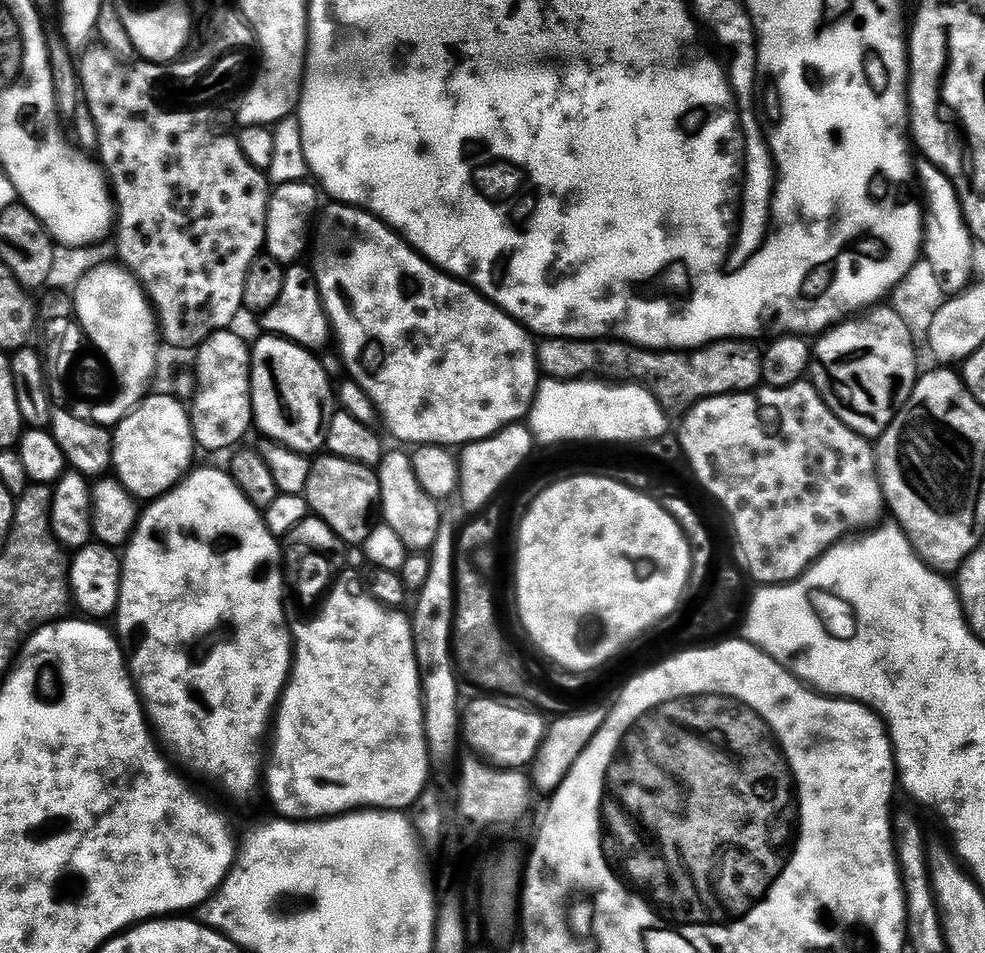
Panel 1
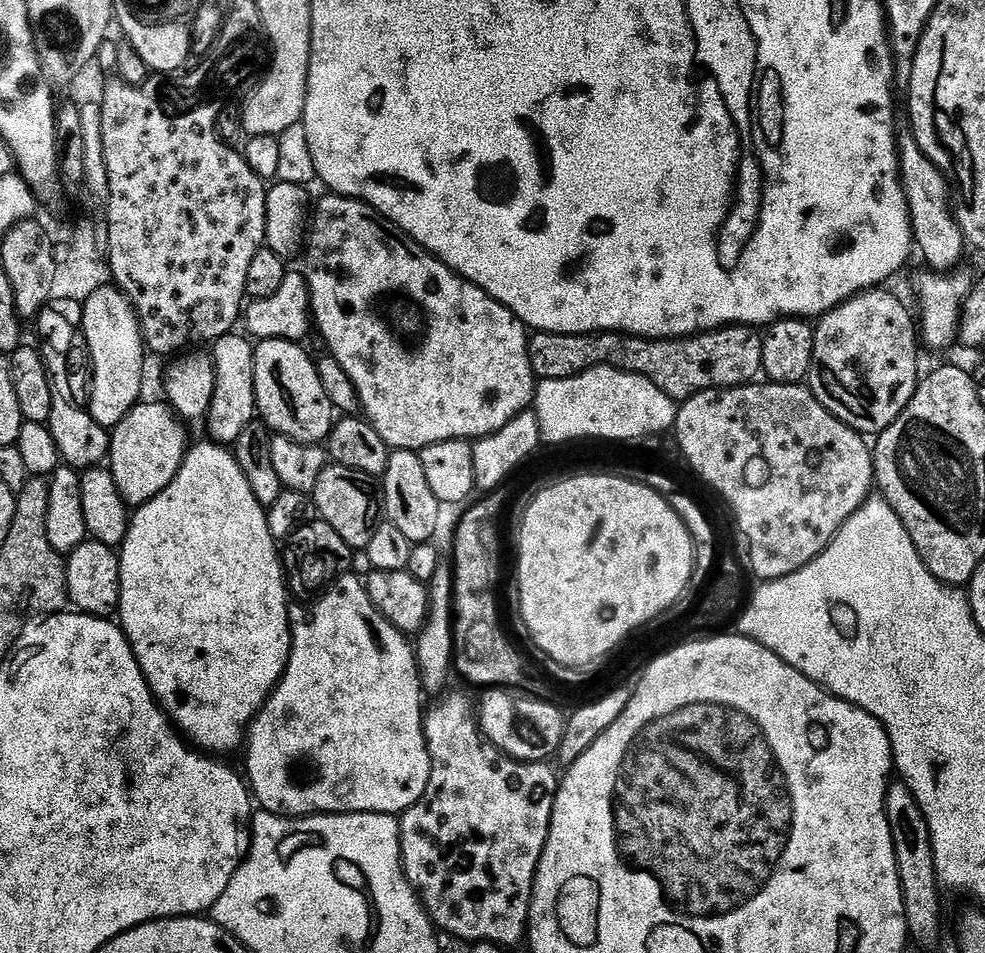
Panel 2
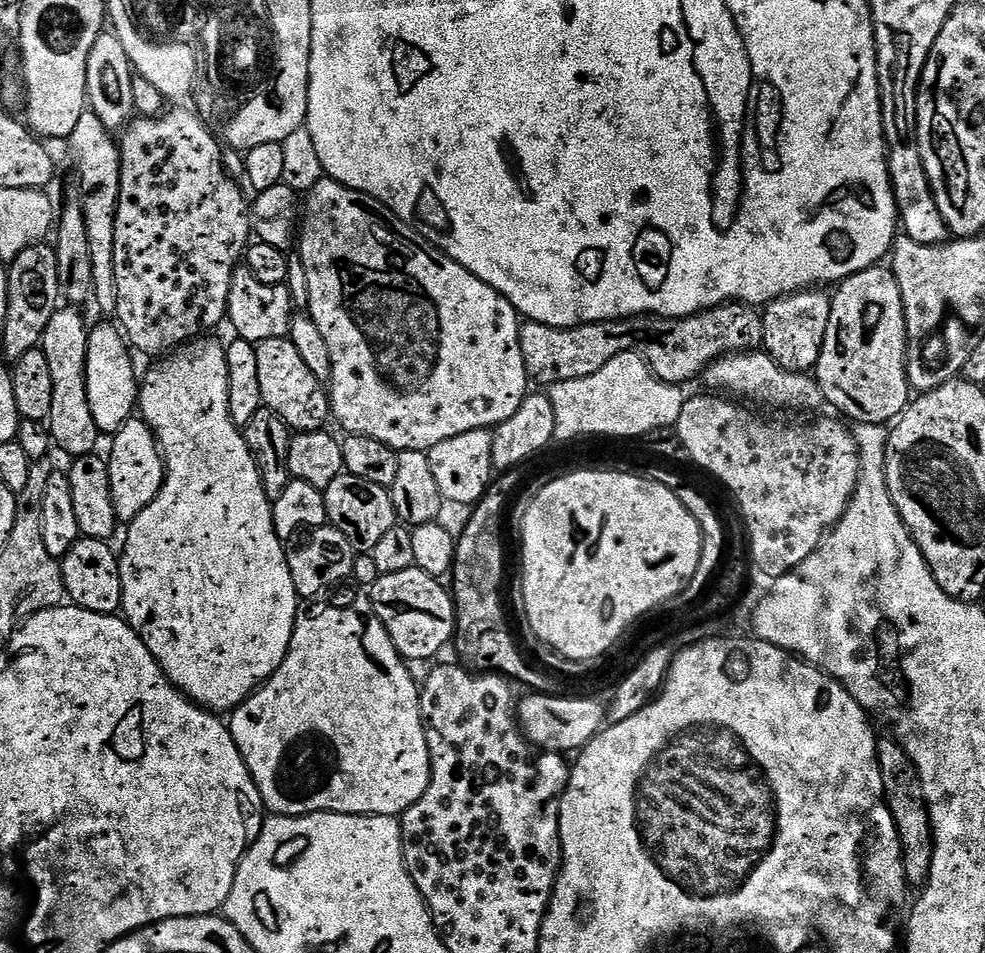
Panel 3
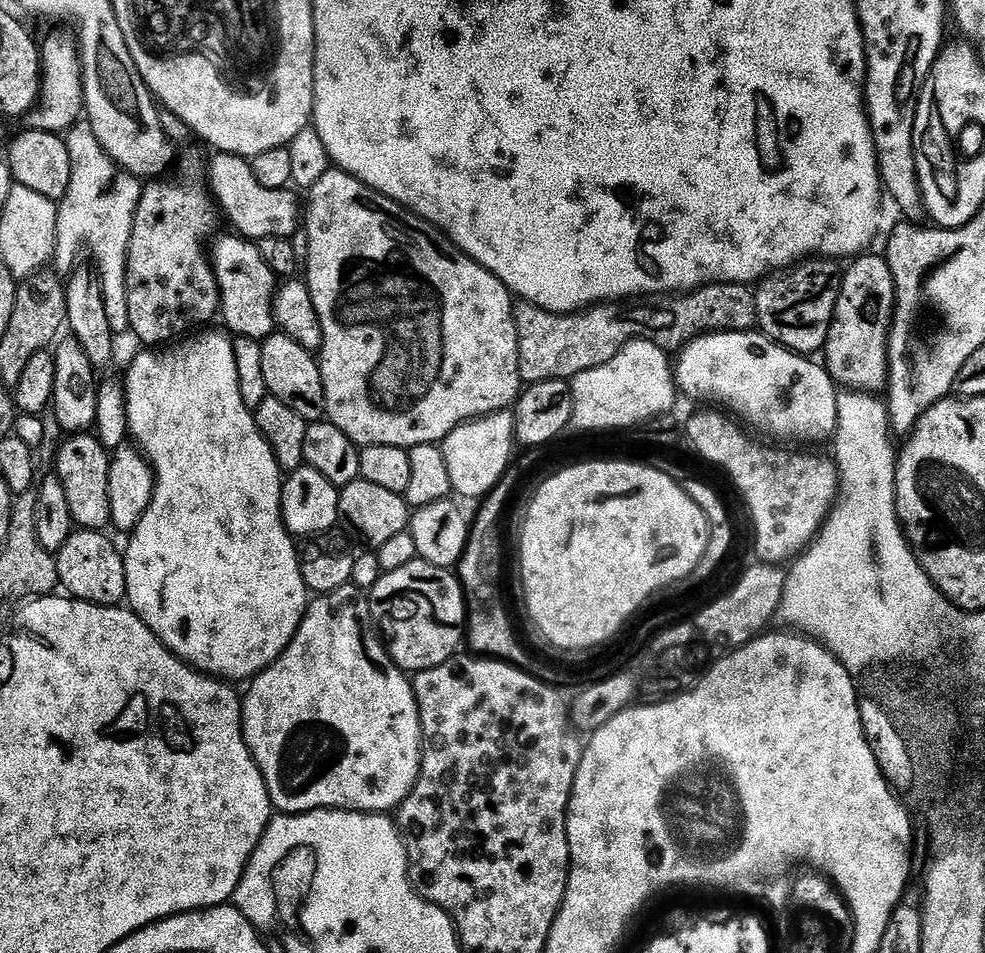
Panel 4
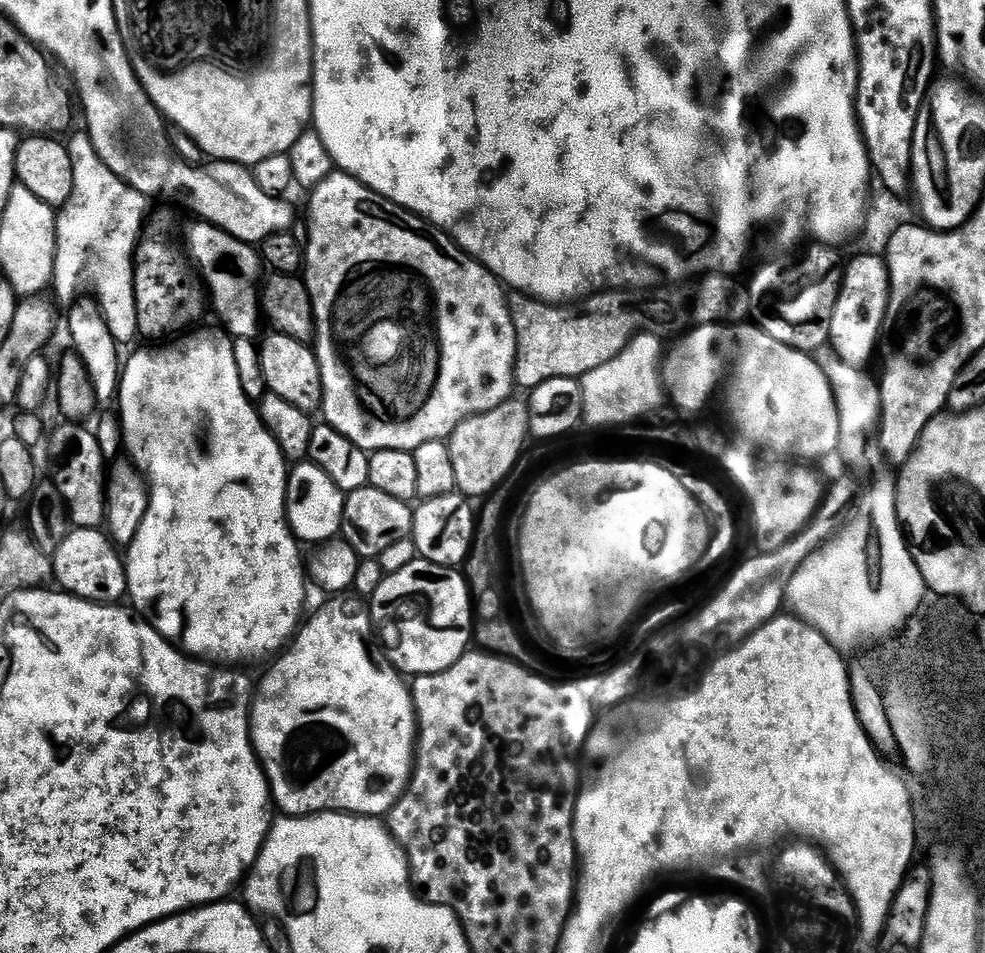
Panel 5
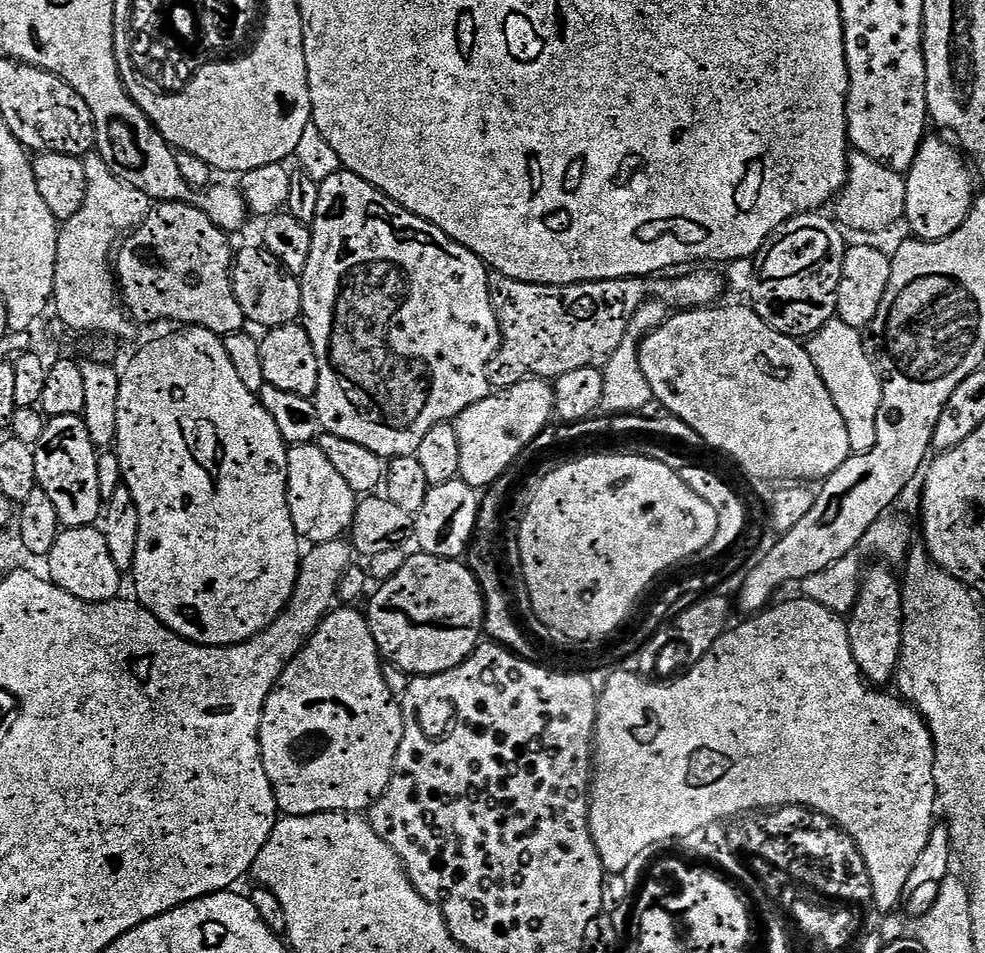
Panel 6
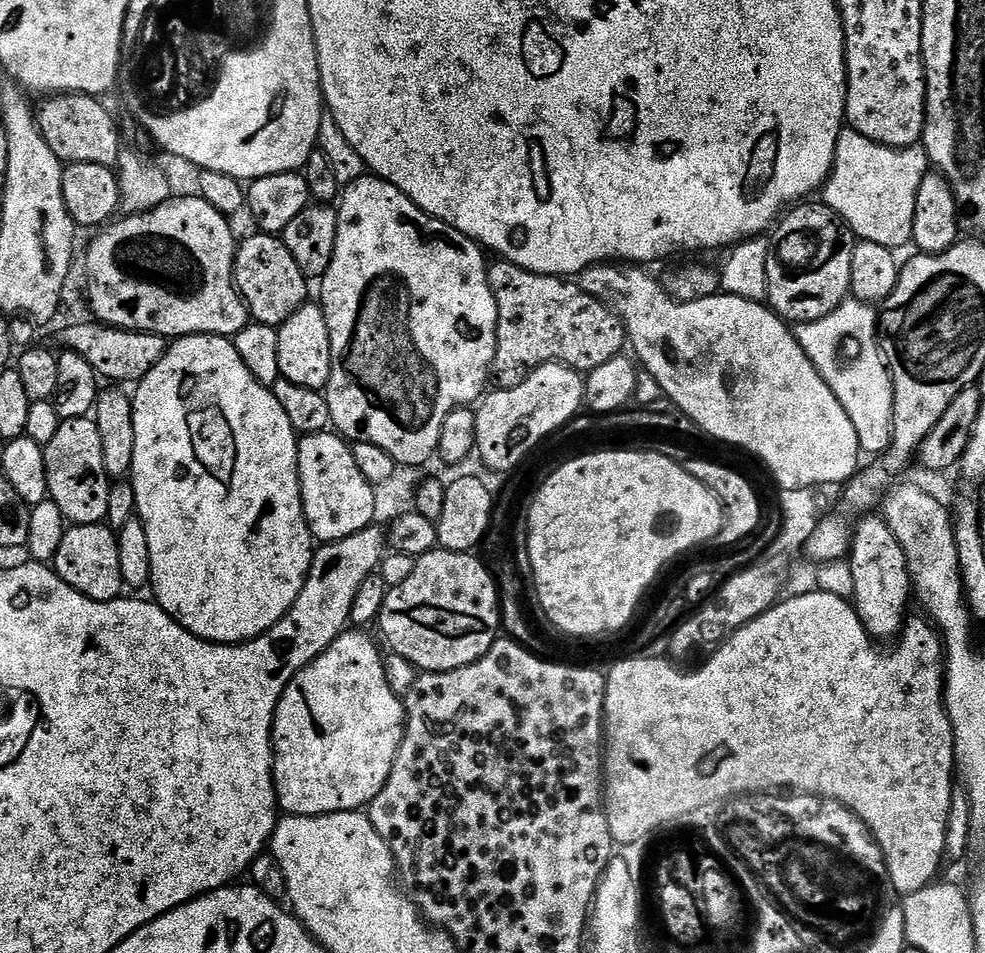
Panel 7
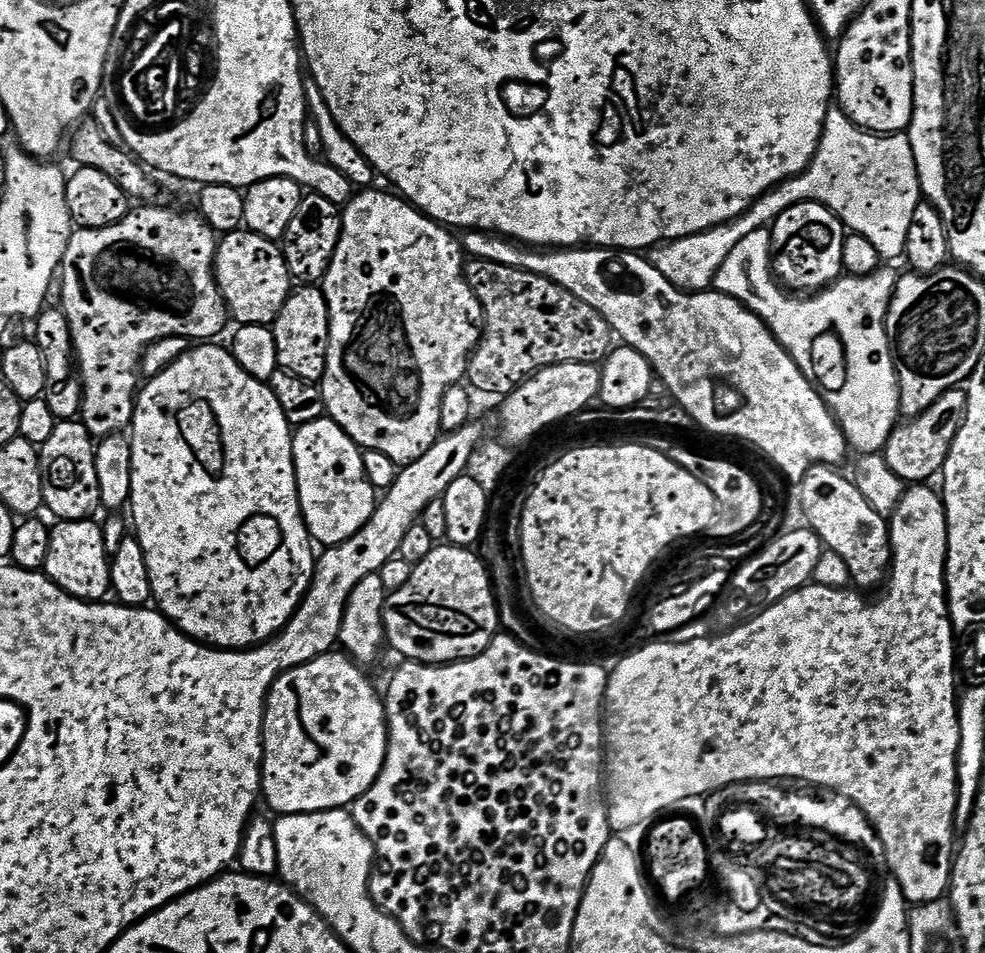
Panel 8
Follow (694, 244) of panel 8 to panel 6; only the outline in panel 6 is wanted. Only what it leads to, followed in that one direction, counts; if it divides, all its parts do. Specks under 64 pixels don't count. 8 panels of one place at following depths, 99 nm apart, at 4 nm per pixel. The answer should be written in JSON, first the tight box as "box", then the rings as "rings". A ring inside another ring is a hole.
{"box":[835,155,908,232],"rings":[[[853,155],[848,183],[840,189],[839,197],[835,201],[835,219],[845,229],[853,228],[856,232],[884,232],[891,224],[904,220],[907,189],[908,181],[901,173],[874,162],[868,156]]]}

